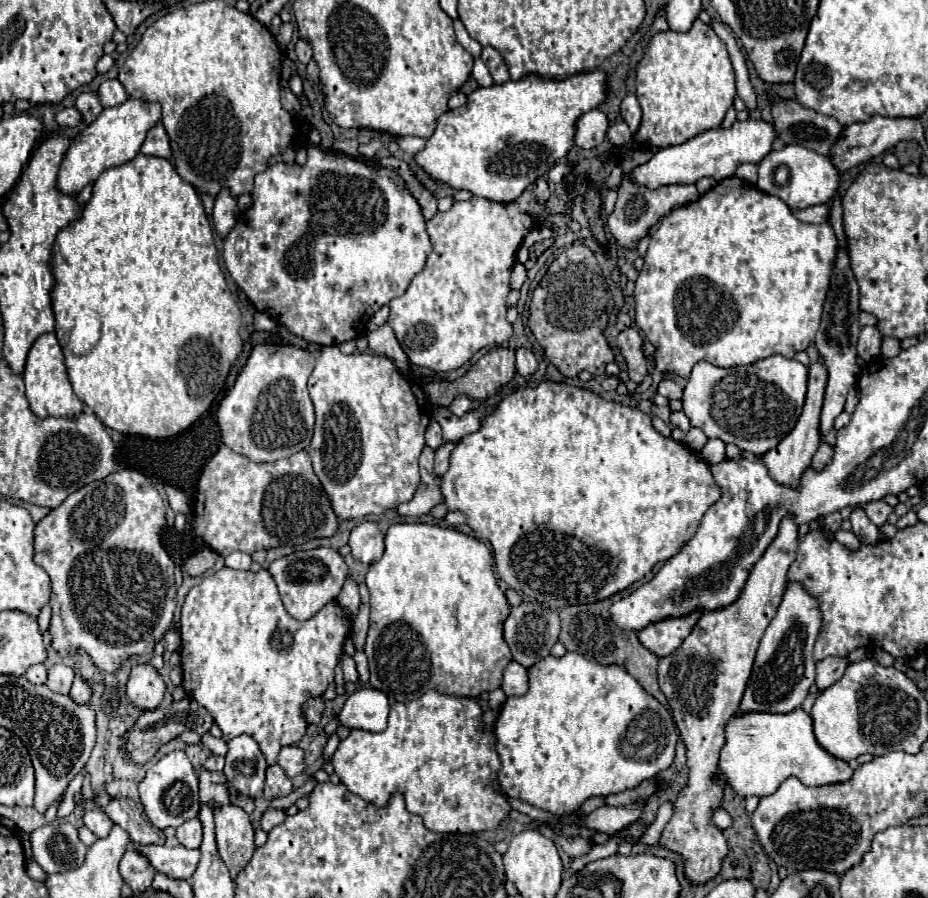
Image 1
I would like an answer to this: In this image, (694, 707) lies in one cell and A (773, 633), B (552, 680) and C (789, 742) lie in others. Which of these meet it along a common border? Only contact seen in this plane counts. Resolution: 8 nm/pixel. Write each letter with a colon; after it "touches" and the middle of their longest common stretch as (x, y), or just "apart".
A: touches (758, 645)
B: touches (674, 721)
C: touches (720, 750)

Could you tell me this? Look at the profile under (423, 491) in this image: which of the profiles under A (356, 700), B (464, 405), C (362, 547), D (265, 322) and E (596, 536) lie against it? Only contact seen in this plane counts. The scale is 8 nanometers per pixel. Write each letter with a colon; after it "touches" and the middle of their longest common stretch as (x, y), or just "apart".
A: apart
B: apart
C: apart
D: apart
E: touches (440, 490)

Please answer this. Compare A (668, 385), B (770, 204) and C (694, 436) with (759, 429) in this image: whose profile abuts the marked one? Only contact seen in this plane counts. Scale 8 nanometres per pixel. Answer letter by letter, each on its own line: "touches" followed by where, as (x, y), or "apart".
A: touches (683, 391)
B: touches (736, 365)
C: touches (701, 430)

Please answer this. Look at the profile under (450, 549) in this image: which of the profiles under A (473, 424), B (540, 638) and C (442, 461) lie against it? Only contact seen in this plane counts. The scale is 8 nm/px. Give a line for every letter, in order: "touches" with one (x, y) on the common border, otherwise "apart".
A: apart
B: touches (502, 634)
C: apart

